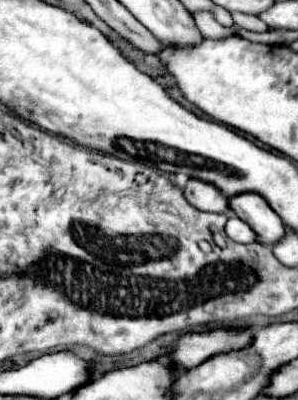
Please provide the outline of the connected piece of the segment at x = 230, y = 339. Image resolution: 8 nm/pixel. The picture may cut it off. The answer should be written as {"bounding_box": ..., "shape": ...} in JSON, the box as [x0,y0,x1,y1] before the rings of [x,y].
{"bounding_box":[161,329,251,369],"shape":[[[215,329],[209,333],[185,333],[175,345],[175,351],[161,359],[177,359],[181,367],[191,369],[213,355],[213,351],[225,351],[225,347],[245,347],[251,339],[249,329]]]}

